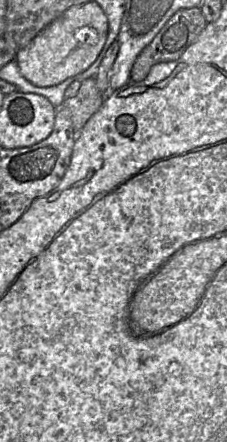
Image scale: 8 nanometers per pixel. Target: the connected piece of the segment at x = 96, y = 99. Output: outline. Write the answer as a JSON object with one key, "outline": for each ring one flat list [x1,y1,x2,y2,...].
{"outline":[[92,77,81,82,76,96,63,101,60,108,66,109,70,113,76,133,80,132,93,114,99,110,104,102,104,97]]}

